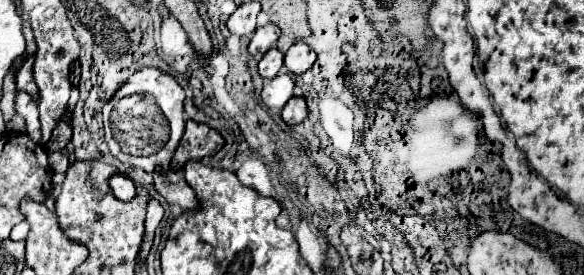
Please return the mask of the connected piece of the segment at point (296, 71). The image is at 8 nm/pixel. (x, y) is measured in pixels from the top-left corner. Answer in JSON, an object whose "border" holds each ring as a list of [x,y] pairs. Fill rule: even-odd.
{"border":[[[303,42],[293,44],[285,54],[285,68],[293,76],[299,76],[299,74],[307,72],[313,64],[315,64],[315,52]]]}

